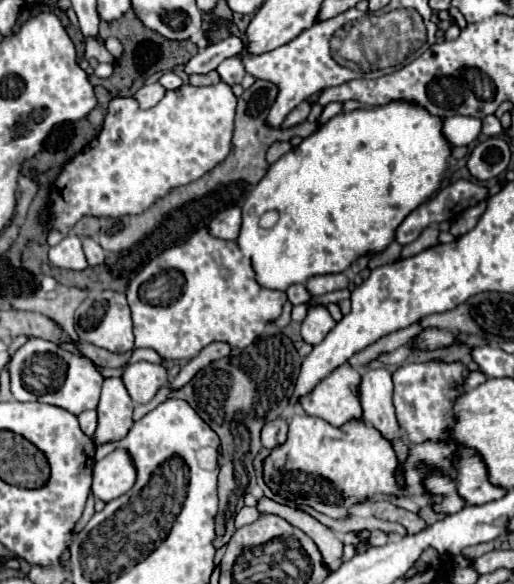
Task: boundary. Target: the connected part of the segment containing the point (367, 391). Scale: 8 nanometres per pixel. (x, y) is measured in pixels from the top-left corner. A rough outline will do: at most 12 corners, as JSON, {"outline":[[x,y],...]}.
{"outline":[[386,368],[362,376],[364,422],[398,450],[404,462],[402,440],[392,406],[392,376]]}

